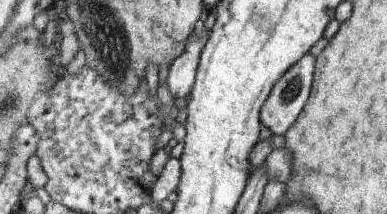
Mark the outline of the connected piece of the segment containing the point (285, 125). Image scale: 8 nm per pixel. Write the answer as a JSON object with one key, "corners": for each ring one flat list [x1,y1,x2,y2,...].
{"corners":[[309,53,300,63,291,67,273,87,260,114,262,126,272,134,285,136,287,131,297,122,311,93,315,71,315,56]]}

